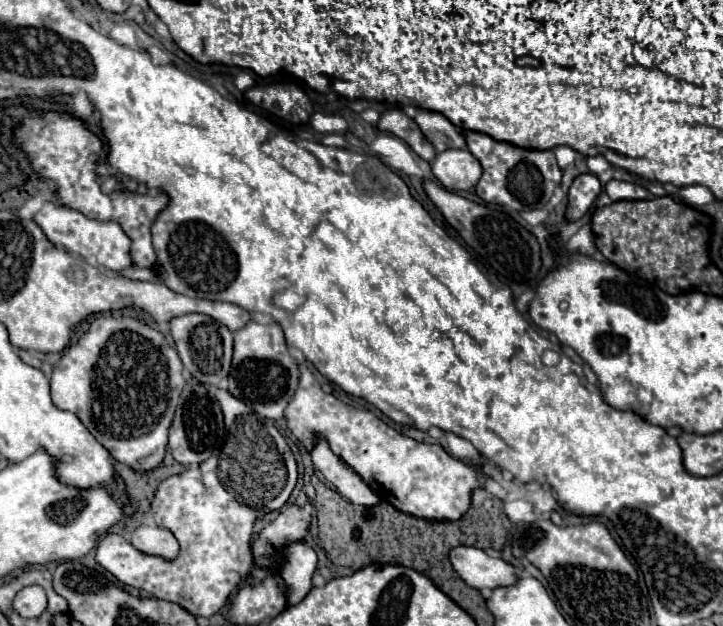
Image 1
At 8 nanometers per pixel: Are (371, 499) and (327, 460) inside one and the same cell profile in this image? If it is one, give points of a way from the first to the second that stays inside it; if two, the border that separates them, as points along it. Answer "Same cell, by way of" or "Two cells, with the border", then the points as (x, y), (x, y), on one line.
Same cell, by way of (345, 483)

